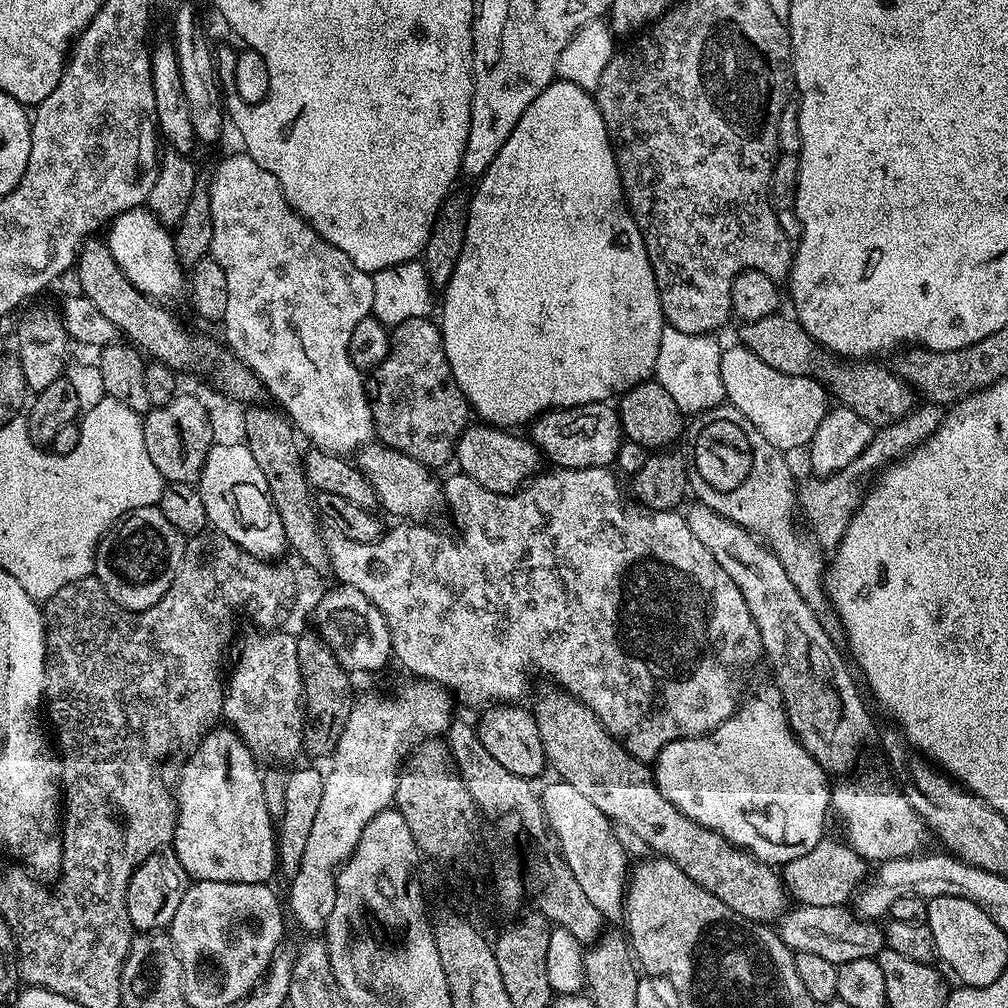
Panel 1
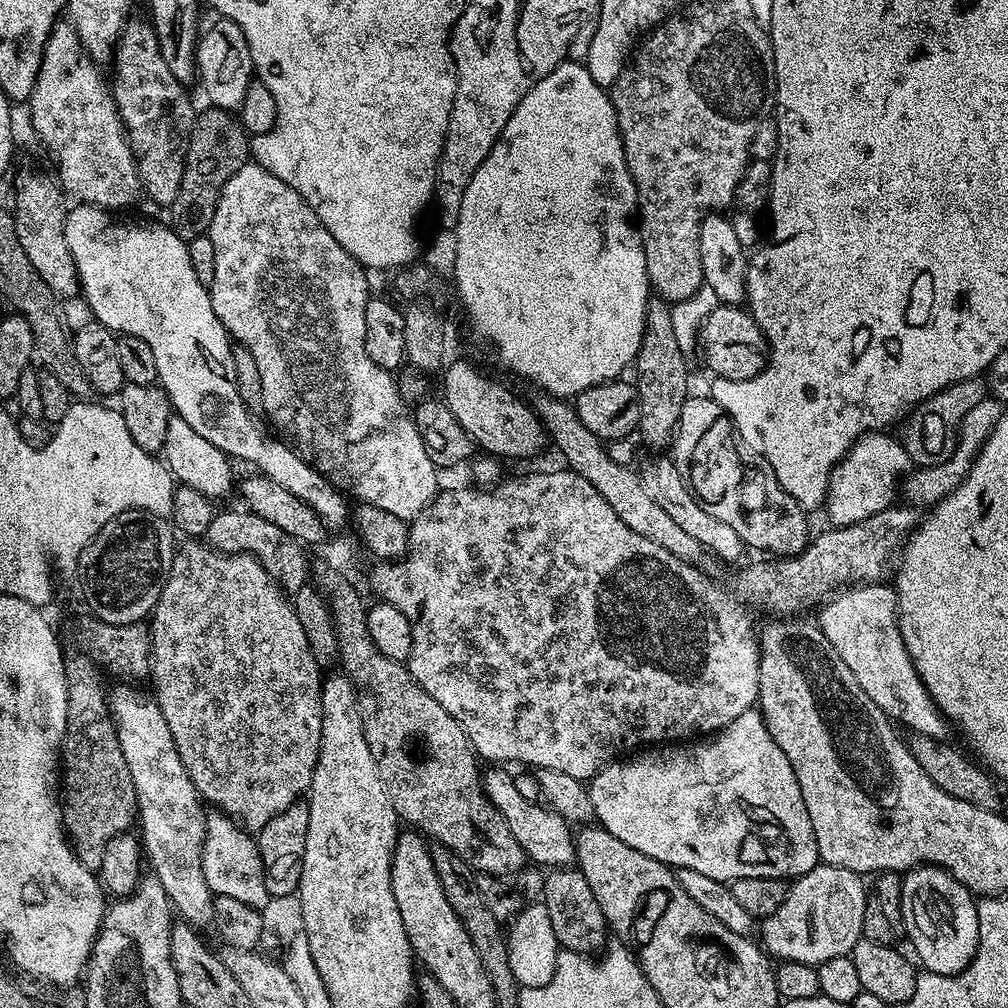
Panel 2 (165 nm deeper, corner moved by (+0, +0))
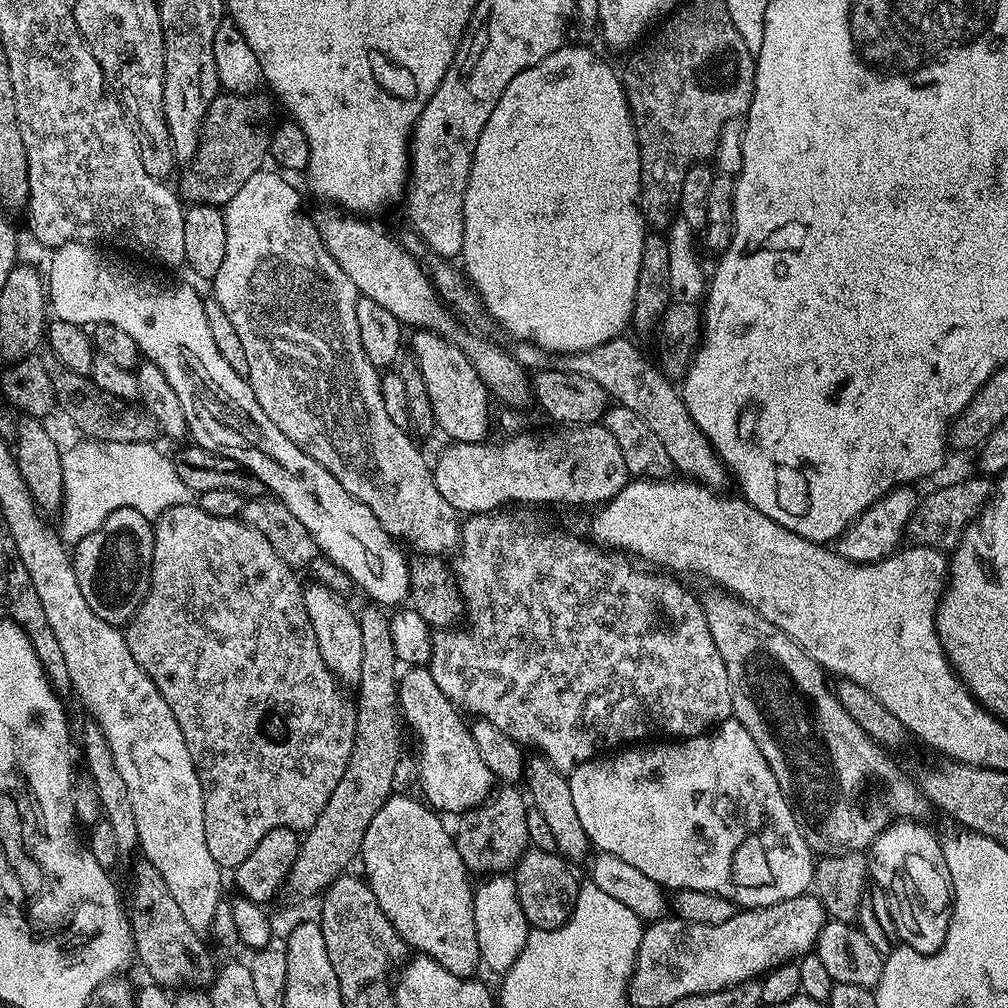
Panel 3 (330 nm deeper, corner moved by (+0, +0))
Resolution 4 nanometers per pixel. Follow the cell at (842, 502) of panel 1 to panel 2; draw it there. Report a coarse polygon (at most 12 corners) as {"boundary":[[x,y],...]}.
{"boundary":[[986,396],[962,420],[954,454],[903,477],[902,496],[935,506],[964,481],[1006,408]]}

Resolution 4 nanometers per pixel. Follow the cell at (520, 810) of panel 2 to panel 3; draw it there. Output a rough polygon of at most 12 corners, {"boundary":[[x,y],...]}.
{"boundary":[[427,667],[399,677],[416,776],[440,814],[492,795],[465,717]]}

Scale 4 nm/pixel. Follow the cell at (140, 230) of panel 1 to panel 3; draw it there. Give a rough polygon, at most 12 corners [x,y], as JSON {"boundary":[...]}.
{"boundary":[[66,243],[50,310],[113,324],[166,374],[199,447],[234,458],[377,605],[409,557],[258,406],[188,284]]}

